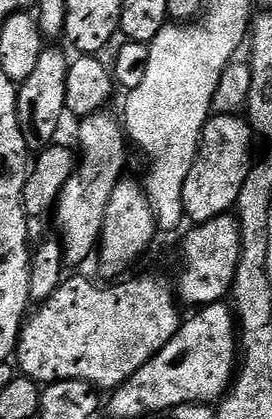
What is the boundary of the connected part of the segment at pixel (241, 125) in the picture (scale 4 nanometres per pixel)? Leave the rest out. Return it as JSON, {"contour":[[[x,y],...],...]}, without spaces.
{"contour":[[[214,115],[207,119],[198,156],[188,173],[188,181],[184,181],[185,218],[191,224],[207,223],[227,214],[237,204],[240,189],[252,168],[250,154],[254,143],[256,132],[242,115]]]}

